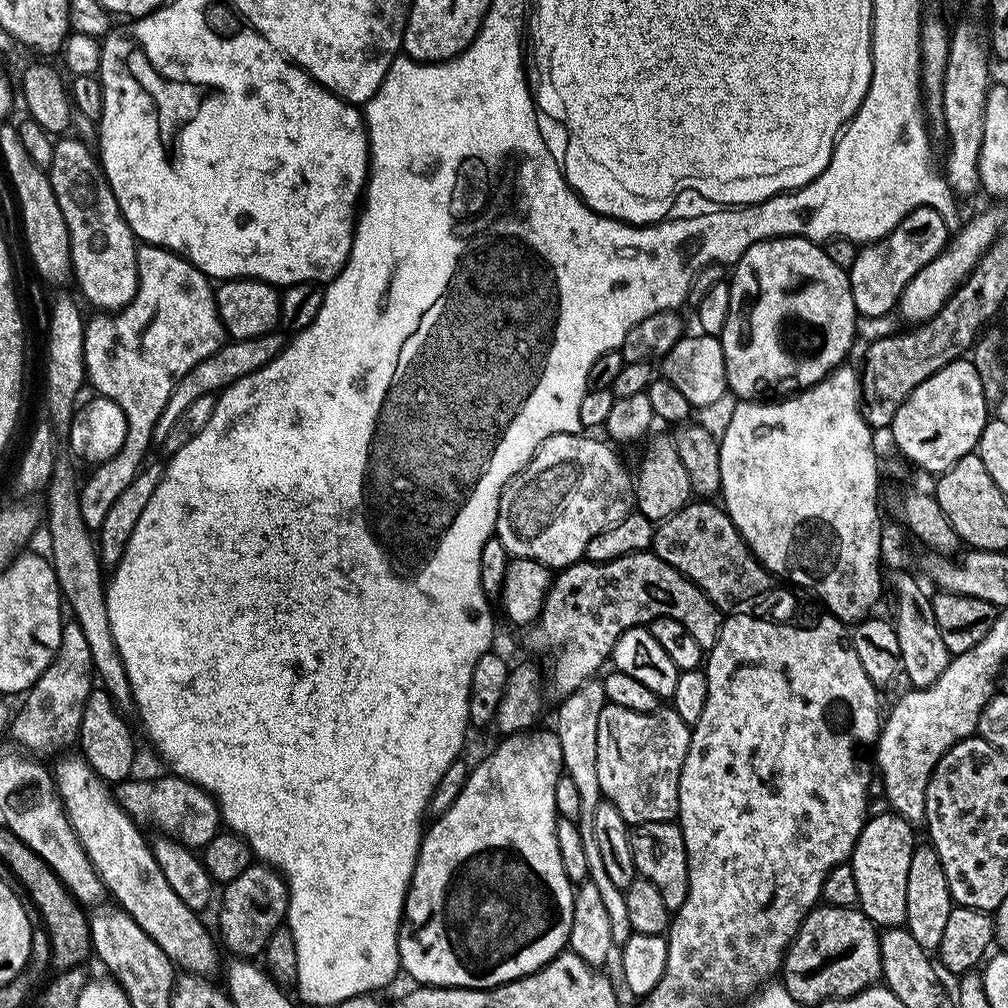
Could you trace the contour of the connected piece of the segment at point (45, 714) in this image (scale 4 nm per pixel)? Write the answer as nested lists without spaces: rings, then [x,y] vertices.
[[[74,622],[65,623],[62,630],[62,642],[58,646],[58,654],[54,658],[54,662],[50,662],[50,666],[42,674],[42,678],[38,678],[38,682],[34,687],[29,688],[23,697],[24,705],[20,708],[20,713],[13,715],[10,720],[10,736],[13,736],[20,744],[25,744],[27,751],[32,754],[40,754],[36,752],[60,752],[67,744],[75,745],[80,734],[80,723],[82,722],[82,710],[84,703],[90,698],[90,694],[94,691],[94,673],[92,671],[92,659],[90,658],[90,642],[86,642],[86,634],[82,634],[82,626],[78,626]]]

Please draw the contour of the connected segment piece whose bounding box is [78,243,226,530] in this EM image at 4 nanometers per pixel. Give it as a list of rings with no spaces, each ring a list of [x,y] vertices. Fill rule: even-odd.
[[[141,243],[136,249],[137,256],[137,292],[134,298],[126,307],[120,309],[119,312],[112,314],[96,314],[96,317],[87,321],[84,330],[84,371],[86,373],[86,380],[89,385],[92,384],[97,388],[95,390],[101,397],[113,400],[118,406],[122,408],[123,414],[126,418],[126,438],[121,449],[108,461],[95,465],[91,469],[92,472],[88,476],[88,481],[79,485],[78,491],[80,494],[80,514],[82,522],[86,524],[89,530],[99,530],[102,526],[102,521],[106,519],[106,514],[110,510],[110,506],[114,506],[116,501],[122,494],[122,490],[126,490],[126,486],[130,486],[130,482],[134,482],[137,472],[141,471],[142,465],[145,463],[144,455],[148,452],[148,446],[153,445],[152,435],[154,434],[154,424],[158,420],[158,416],[166,406],[167,399],[170,398],[171,392],[175,388],[175,384],[182,378],[190,369],[197,366],[203,359],[210,358],[226,343],[226,333],[224,330],[224,323],[220,320],[220,315],[216,309],[216,294],[213,285],[210,283],[209,277],[200,272],[194,265],[185,260],[178,252],[169,252],[167,248],[159,248],[156,244]]]

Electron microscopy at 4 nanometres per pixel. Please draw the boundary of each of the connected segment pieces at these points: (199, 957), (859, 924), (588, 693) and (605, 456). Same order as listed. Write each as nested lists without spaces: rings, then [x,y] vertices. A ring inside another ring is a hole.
[[[79,755],[60,760],[54,768],[56,794],[64,803],[64,813],[88,856],[92,868],[100,876],[107,895],[113,896],[120,911],[130,914],[146,934],[171,958],[177,969],[193,976],[215,977],[220,960],[216,957],[217,941],[208,933],[201,917],[166,883],[166,874],[152,853],[149,837],[144,837],[137,824],[117,802],[113,789]]]
[[[817,906],[809,912],[807,918],[802,922],[802,926],[798,930],[798,934],[792,939],[792,944],[788,948],[788,953],[784,955],[784,966],[782,969],[782,983],[784,989],[790,994],[790,998],[797,1000],[801,1006],[819,1006],[827,1000],[846,1000],[849,996],[856,996],[862,990],[879,985],[882,980],[882,954],[880,953],[880,932],[877,925],[872,923],[870,918],[866,918],[866,914],[860,911],[859,907],[851,908],[829,908],[827,906]]]
[[[596,678],[588,680],[582,686],[578,686],[578,690],[574,690],[557,703],[560,705],[556,708],[554,731],[558,743],[562,745],[564,772],[574,781],[574,786],[578,786],[582,810],[576,825],[582,834],[582,846],[586,850],[588,879],[594,882],[594,886],[598,886],[602,903],[606,906],[606,914],[610,918],[610,934],[613,945],[621,946],[633,933],[630,917],[626,911],[626,898],[623,888],[614,886],[614,882],[606,874],[600,851],[598,851],[598,842],[594,835],[594,810],[598,810],[602,799],[598,786],[598,718],[602,714],[605,703],[603,683]]]
[[[580,432],[554,434],[538,446],[536,456],[502,490],[495,539],[502,542],[509,557],[530,558],[542,562],[546,567],[559,570],[585,559],[590,538],[608,528],[616,527],[622,518],[634,508],[634,476],[620,461],[617,449],[603,439],[595,440],[595,435]]]

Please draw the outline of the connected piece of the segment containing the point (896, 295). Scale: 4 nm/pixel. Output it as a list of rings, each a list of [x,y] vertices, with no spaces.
[[[916,208],[890,234],[859,249],[854,264],[847,271],[854,306],[860,316],[887,316],[900,303],[900,296],[907,283],[927,263],[933,262],[947,247],[950,229],[936,208]]]

